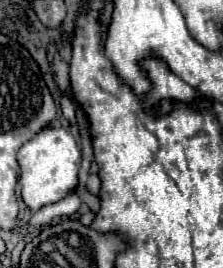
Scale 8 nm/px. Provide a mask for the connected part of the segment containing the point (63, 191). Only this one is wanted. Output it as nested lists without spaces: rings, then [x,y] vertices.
[[[45,127],[33,139],[29,139],[17,153],[21,167],[21,197],[25,205],[39,211],[45,205],[61,201],[69,191],[77,187],[77,173],[81,167],[81,151],[75,137],[63,127]]]

